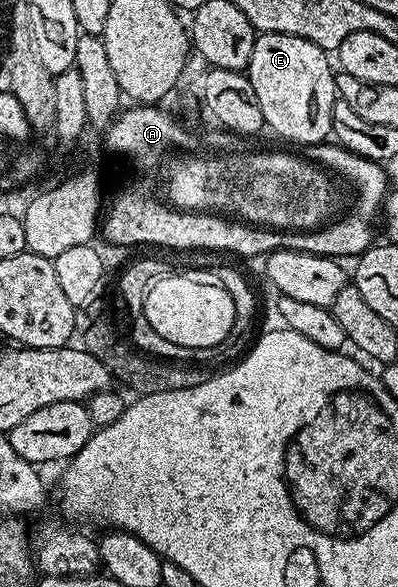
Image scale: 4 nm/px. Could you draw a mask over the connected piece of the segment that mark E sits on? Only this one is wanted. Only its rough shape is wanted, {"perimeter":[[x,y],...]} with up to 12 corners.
{"perimeter":[[258,34],[247,74],[265,127],[323,143],[339,101],[319,45]]}

